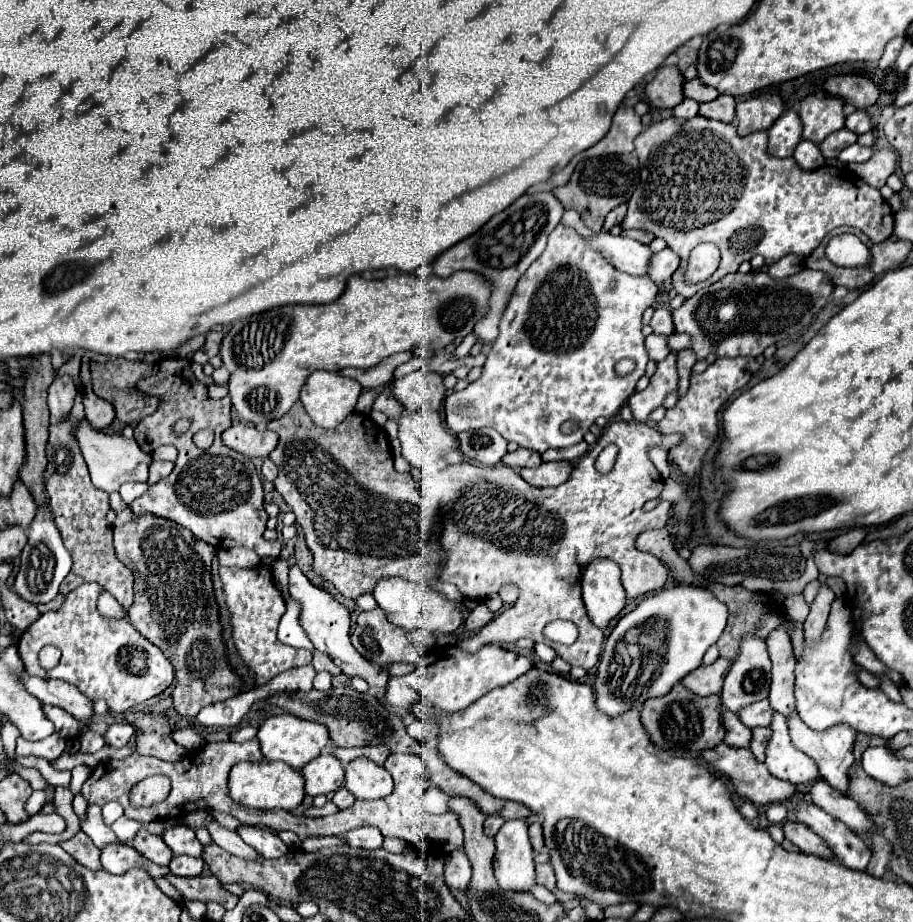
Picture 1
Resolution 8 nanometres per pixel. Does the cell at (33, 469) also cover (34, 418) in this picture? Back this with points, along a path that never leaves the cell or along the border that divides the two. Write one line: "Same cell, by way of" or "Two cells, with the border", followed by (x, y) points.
Same cell, by way of (31, 444)

